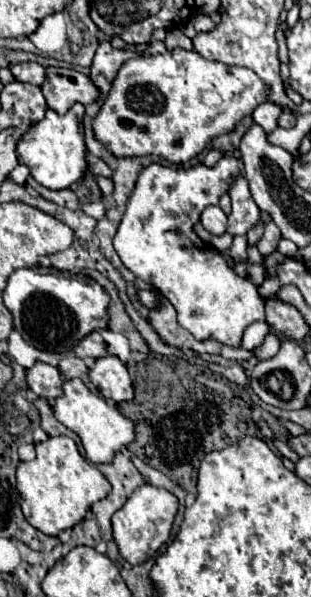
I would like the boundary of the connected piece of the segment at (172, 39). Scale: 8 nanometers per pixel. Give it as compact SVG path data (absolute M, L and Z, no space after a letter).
M167 32L165 46L167 46L167 50L175 50L175 48L193 50L193 46L191 46L191 38L187 38L183 32Z

